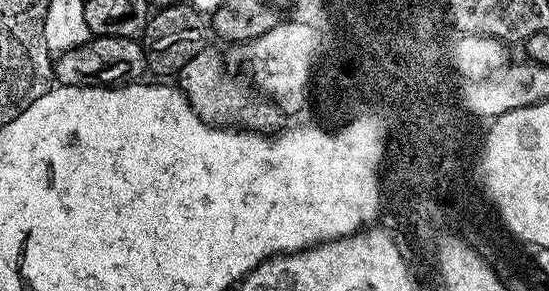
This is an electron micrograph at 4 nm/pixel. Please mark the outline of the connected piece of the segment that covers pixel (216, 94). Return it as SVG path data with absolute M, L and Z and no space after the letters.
M214 45L204 47L193 61L189 61L180 69L177 76L177 86L191 101L191 106L199 113L199 118L212 125L238 125L240 128L251 128L260 133L275 133L284 126L284 112L274 105L266 102L250 103L245 96L239 92L239 87L223 72L223 59Z

